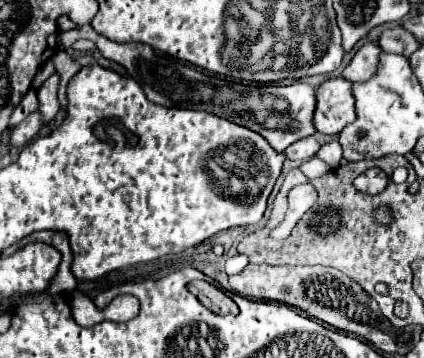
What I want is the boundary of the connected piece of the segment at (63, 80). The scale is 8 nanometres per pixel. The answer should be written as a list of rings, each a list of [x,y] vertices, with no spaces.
[[[58,51],[54,55],[54,67],[56,67],[56,73],[60,75],[60,89],[58,89],[58,99],[60,99],[60,105],[66,107],[66,85],[68,81],[78,73],[80,65],[74,63],[74,59],[66,53],[66,51]]]

